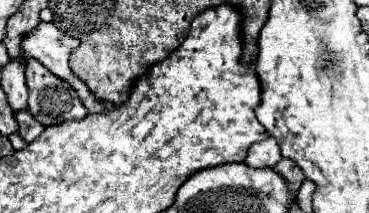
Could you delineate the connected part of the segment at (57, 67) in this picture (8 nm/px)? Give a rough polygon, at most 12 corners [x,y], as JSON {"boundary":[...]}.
{"boundary":[[42,22],[24,36],[26,56],[66,80],[90,114],[106,112],[68,66],[80,40]]}

